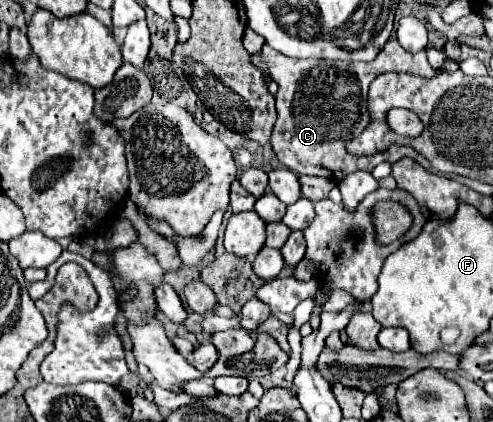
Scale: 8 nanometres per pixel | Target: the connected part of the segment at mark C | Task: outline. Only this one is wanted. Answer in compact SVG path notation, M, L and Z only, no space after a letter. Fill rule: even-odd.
M391 39L391 41L387 41L385 43L385 47L381 49L381 53L373 59L373 61L369 61L369 63L353 63L353 61L323 61L323 59L295 59L295 57L285 57L283 53L277 53L275 49L269 49L269 45L263 45L263 49L261 49L261 53L255 53L255 55L251 55L251 63L257 67L257 69L261 69L265 75L269 75L273 81L277 81L277 85L279 85L279 91L277 91L277 95L275 95L275 99L277 99L277 113L279 113L279 117L277 117L277 123L275 123L275 129L273 129L273 137L271 137L271 147L273 147L273 151L275 151L275 155L277 155L277 159L287 167L287 169L291 169L293 173L297 173L297 175L319 175L319 177L329 177L329 179L339 179L339 177L345 177L345 175L349 175L349 173L353 173L353 171L357 171L357 169L365 169L365 171L373 171L373 167L375 165L379 165L381 161L389 161L389 163L395 163L395 161L399 161L399 159L403 159L403 157L411 157L411 159L415 159L417 163L421 163L427 171L433 171L433 173L437 173L435 169L433 169L433 165L425 159L425 157L421 157L421 153L417 153L417 151L413 151L411 147L401 147L401 145L393 145L393 147L389 147L387 151L383 151L383 153L377 153L377 155L371 155L371 157L353 157L353 155L349 155L347 151L345 151L345 143L349 141L349 139L353 139L353 137L357 137L367 125L369 125L369 121L371 119L365 119L365 113L367 113L367 89L369 89L369 85L371 85L371 81L379 75L379 73L387 73L387 71L397 71L397 73L411 73L411 75L417 75L417 77L425 77L425 79L431 79L433 75L435 75L435 71L431 69L431 65L429 65L429 61L427 61L427 55L425 55L425 51L421 51L421 53L407 53L401 45L399 45L399 41L397 39Z

